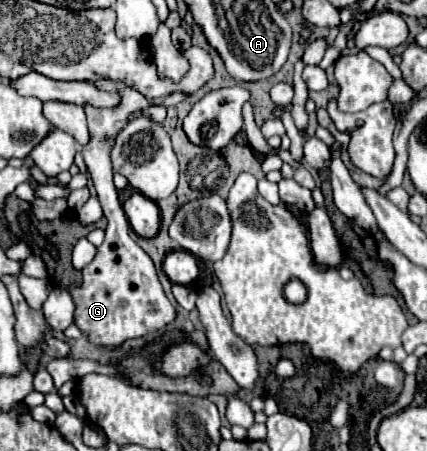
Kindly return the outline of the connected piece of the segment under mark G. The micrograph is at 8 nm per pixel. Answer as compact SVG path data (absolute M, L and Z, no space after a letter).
M98 80L94 84L100 90L118 90L122 94L120 106L112 108L112 110L84 106L92 140L82 148L82 156L84 156L86 168L90 172L92 184L98 192L100 204L104 208L104 216L108 218L106 240L98 246L96 258L88 266L82 268L80 284L70 284L70 286L54 284L54 286L68 290L70 296L74 298L74 302L76 302L74 322L80 328L80 332L88 338L88 342L102 346L102 348L120 348L130 338L142 338L152 332L164 330L168 324L172 324L176 320L176 308L164 294L164 288L158 280L152 258L130 238L130 224L128 224L128 218L118 200L118 192L112 184L110 150L112 150L114 138L126 126L126 118L134 110L148 108L148 100L140 92L128 88L122 82Z

